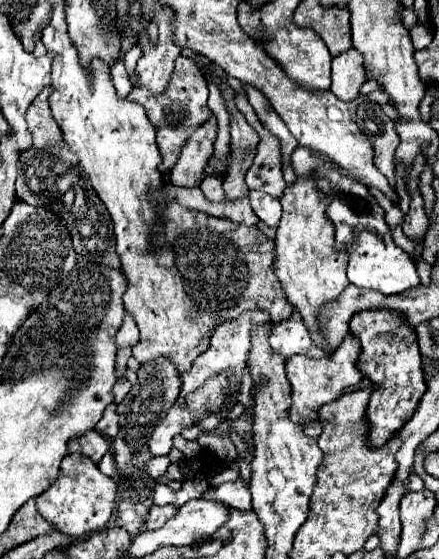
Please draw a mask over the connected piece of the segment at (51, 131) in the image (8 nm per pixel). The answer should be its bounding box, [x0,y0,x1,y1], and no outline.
[24,88,62,148]

